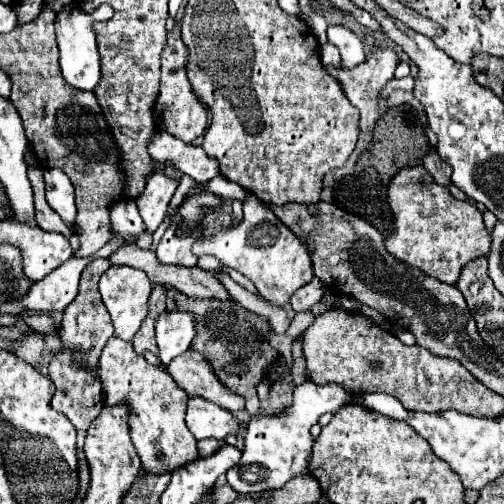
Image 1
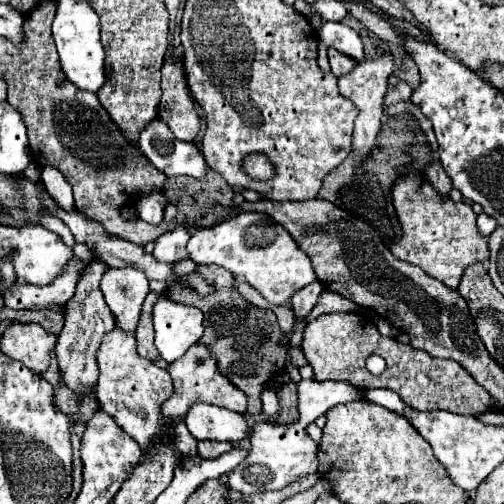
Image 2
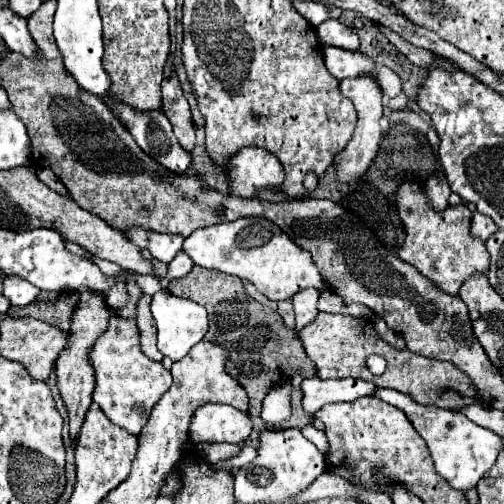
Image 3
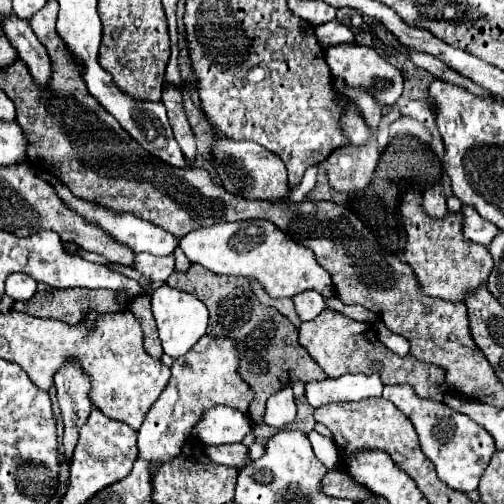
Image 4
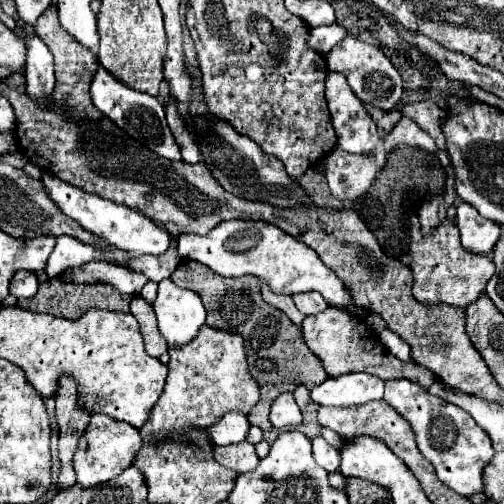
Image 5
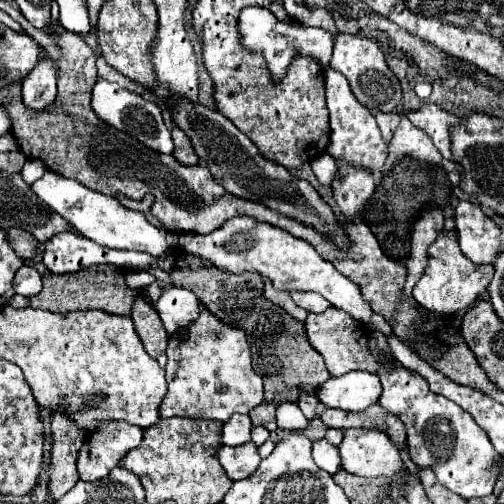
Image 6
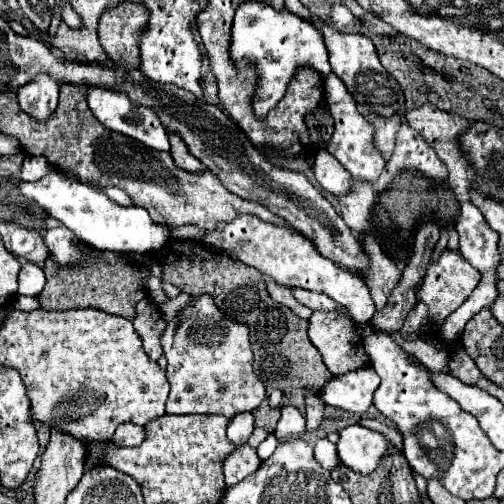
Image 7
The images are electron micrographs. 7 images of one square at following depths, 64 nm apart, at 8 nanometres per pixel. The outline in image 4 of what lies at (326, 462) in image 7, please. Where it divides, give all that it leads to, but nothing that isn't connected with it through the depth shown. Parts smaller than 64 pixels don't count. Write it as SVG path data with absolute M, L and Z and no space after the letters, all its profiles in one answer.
M316 430L308 432L306 436L308 436L308 440L312 442L312 448L314 448L316 456L326 464L328 470L334 470L336 464L338 464L338 450L336 450L334 442L332 442L330 438L324 438L324 436L318 434Z

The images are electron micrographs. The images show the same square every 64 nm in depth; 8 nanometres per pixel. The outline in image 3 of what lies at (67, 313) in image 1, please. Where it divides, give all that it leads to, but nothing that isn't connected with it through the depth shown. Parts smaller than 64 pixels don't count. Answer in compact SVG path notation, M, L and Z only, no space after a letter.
M78 288L78 304L76 304L76 312L72 316L72 324L70 324L70 336L68 336L68 344L64 346L64 352L60 352L58 360L56 360L56 374L58 374L58 388L60 394L64 398L66 410L68 410L68 418L70 418L70 436L76 436L82 428L84 416L88 412L88 406L92 404L92 392L96 386L96 376L94 376L94 368L88 362L88 352L92 348L92 344L96 342L96 338L100 334L106 332L108 328L108 320L112 316L110 308L104 304L104 298L100 292L92 290L92 288Z

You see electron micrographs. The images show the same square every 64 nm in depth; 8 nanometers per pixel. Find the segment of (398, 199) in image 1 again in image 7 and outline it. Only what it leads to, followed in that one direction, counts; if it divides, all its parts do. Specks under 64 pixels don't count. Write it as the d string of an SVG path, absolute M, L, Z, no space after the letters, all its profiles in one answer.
M446 248L438 260L430 262L426 276L422 280L422 286L418 288L418 294L416 294L418 302L424 302L430 310L430 328L440 328L440 324L448 318L448 314L460 308L478 284L480 284L480 272L450 248Z

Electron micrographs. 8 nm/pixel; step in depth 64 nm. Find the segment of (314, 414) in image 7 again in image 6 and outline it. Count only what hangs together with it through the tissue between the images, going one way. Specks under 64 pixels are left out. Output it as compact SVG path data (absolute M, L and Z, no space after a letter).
M302 392L302 394L298 396L298 406L300 406L300 410L304 412L304 416L310 420L310 418L314 418L314 414L316 414L316 410L318 410L320 400L316 400L314 394Z

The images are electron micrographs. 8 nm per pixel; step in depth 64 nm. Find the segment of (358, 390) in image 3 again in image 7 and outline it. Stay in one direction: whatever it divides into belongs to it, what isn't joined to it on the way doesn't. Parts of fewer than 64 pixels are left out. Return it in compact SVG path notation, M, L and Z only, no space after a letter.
M368 366L328 380L320 392L320 398L326 404L334 404L334 408L364 414L372 406L372 396L378 386L380 378L376 370Z

